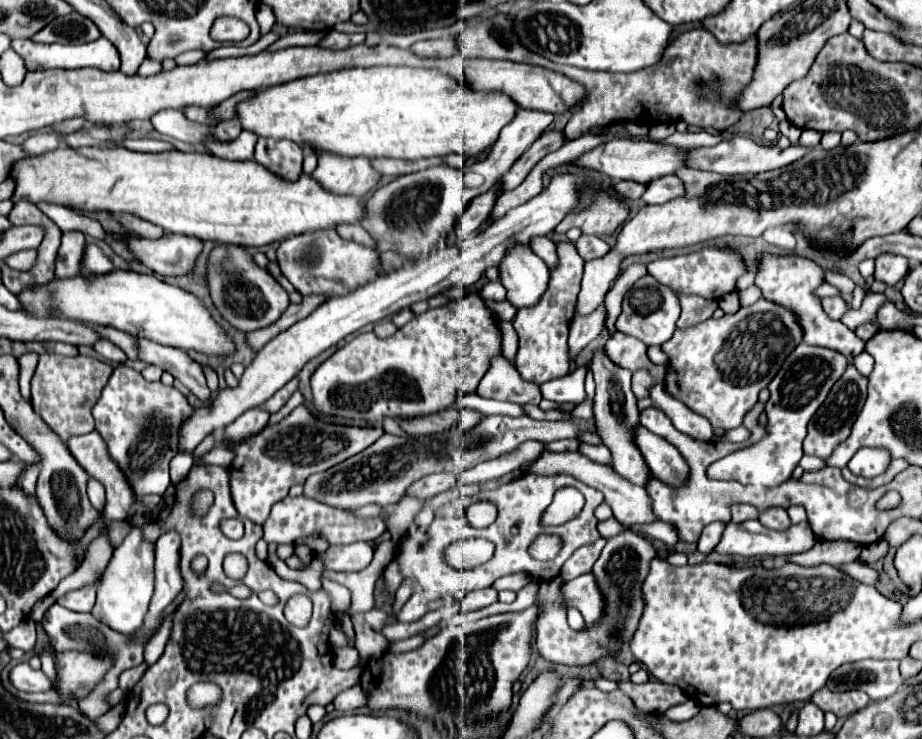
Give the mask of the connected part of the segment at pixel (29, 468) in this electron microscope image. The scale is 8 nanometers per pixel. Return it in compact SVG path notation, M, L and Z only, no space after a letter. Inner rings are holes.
M26 463L26 469L24 473L20 475L20 483L22 483L22 489L28 493L28 495L34 495L34 483L38 479L38 467L36 463Z

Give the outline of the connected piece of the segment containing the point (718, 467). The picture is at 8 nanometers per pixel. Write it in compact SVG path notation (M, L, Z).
M798 345L790 357L786 357L782 369L776 373L776 377L770 381L770 399L766 403L766 437L762 437L758 443L734 451L722 459L718 459L714 465L710 465L708 473L714 479L732 479L742 485L762 485L762 487L774 487L792 477L792 471L796 469L798 461L802 459L802 441L806 437L806 427L812 415L818 411L818 407L824 403L828 391L838 381L840 373L844 373L848 365L848 359L840 353L834 353L832 349L812 347L812 345Z

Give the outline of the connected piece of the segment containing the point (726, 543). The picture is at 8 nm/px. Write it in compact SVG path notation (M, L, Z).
M754 519L754 521L744 521L744 523L728 523L722 535L722 541L718 543L714 551L722 555L744 555L744 557L754 557L754 555L768 555L768 557L786 555L788 557L794 553L808 551L816 541L818 537L814 535L808 521L796 523L786 531L774 531L774 529L766 529L758 519Z

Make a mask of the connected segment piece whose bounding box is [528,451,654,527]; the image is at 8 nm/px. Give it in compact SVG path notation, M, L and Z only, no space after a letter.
M544 451L538 459L534 459L528 467L528 473L534 473L534 475L556 475L556 473L566 473L566 475L572 475L576 477L578 481L594 487L594 489L600 489L604 493L604 499L606 503L612 507L614 511L614 517L630 527L632 523L650 523L654 521L654 517L650 517L650 497L646 497L646 491L640 487L640 485L634 485L622 477L618 477L618 473L614 473L612 467L606 467L606 465L600 465L600 463L594 463L590 461L586 455L582 453L570 453L570 451L564 451L564 453L552 453L552 451Z

